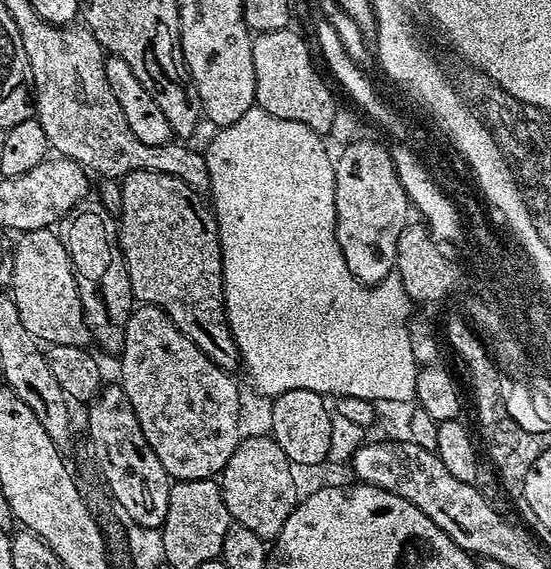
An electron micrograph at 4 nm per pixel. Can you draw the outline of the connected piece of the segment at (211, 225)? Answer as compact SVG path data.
M132 171L130 175L125 176L120 187L121 215L119 214L119 242L121 244L121 256L125 259L125 268L129 274L129 280L131 281L134 300L141 305L160 307L175 326L185 327L185 332L189 331L189 337L193 335L190 341L197 339L195 345L199 345L201 352L211 361L215 361L215 365L219 365L227 373L236 372L239 367L239 356L235 341L229 332L229 324L225 322L225 294L221 288L221 239L217 235L217 220L212 210L207 206L206 200L204 203L204 201L201 200L204 198L202 198L198 192L192 191L186 183L179 181L179 177L171 177L167 173Z

